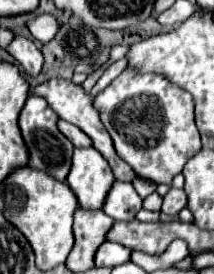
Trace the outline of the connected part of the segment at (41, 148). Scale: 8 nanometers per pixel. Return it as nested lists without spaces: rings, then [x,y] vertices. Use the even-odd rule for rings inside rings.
[[[31,94],[27,98],[27,102],[21,110],[21,116],[19,116],[19,128],[21,128],[21,134],[23,134],[25,144],[29,148],[29,154],[31,154],[29,166],[43,170],[43,172],[47,172],[59,180],[65,180],[69,174],[69,168],[71,168],[73,144],[57,130],[57,122],[59,122],[59,116],[45,102],[45,98],[41,98],[37,94]]]

